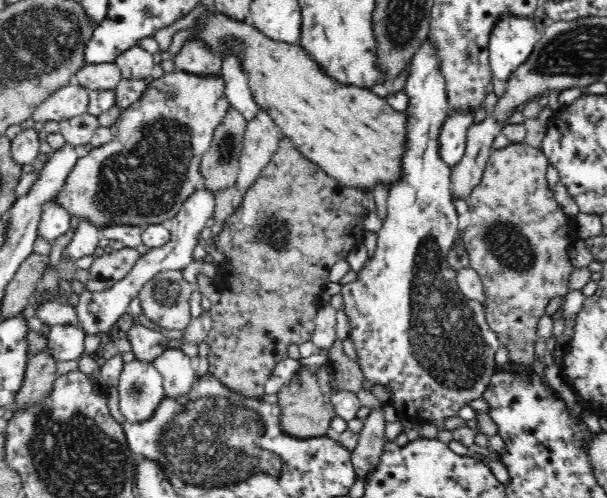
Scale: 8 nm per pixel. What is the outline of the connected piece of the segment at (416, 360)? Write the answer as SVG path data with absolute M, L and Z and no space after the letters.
M426 40L421 50L416 52L416 55L411 61L410 71L404 82L402 93L408 97L408 107L404 110L406 115L405 122L405 149L401 154L402 172L396 181L392 181L388 188L388 197L386 201L386 218L383 219L383 225L377 232L378 238L376 242L376 249L372 252L372 257L368 257L363 263L362 268L357 270L356 279L350 283L343 284L341 288L341 295L344 302L344 314L346 315L348 326L350 327L347 339L352 342L352 348L356 353L355 361L358 363L362 371L363 384L362 390L371 392L372 388L376 386L383 386L390 392L390 401L392 408L396 411L396 416L401 422L414 422L416 425L426 423L434 424L438 430L444 430L444 421L450 416L456 416L460 408L468 406L474 400L482 398L486 388L490 386L490 380L494 376L495 362L494 354L500 346L496 333L489 327L485 317L485 311L480 302L477 300L470 300L462 294L462 291L457 285L456 275L452 272L450 265L448 265L448 252L452 249L456 237L456 230L458 230L458 215L455 211L455 205L451 195L451 166L446 165L439 155L439 134L442 130L442 125L446 120L446 113L448 112L448 99L446 99L446 86L440 71L438 71L438 57L434 47L430 45L430 40Z

